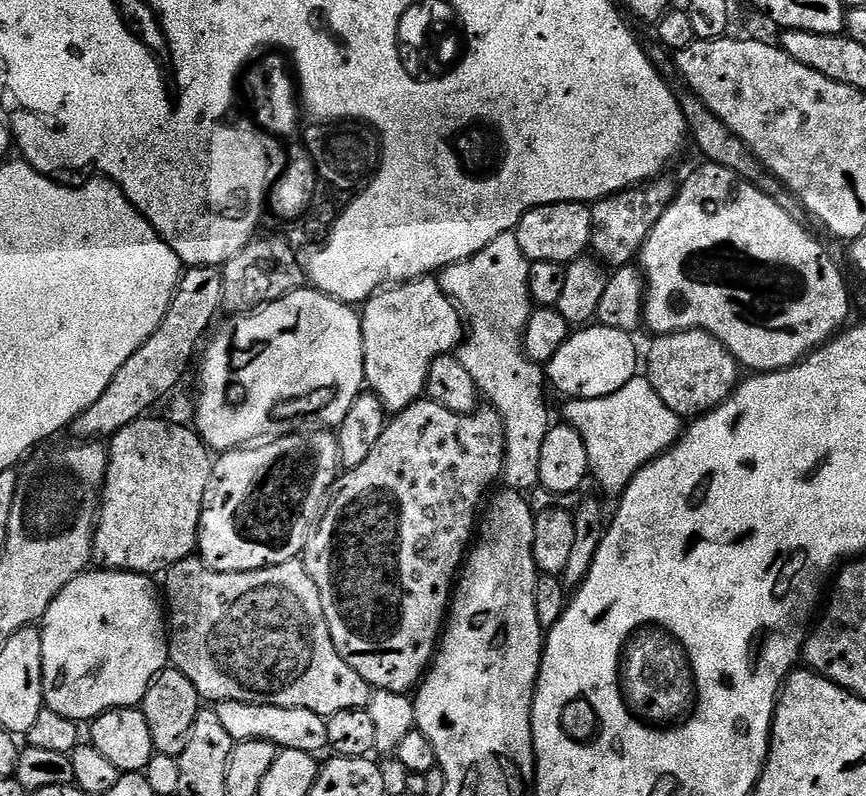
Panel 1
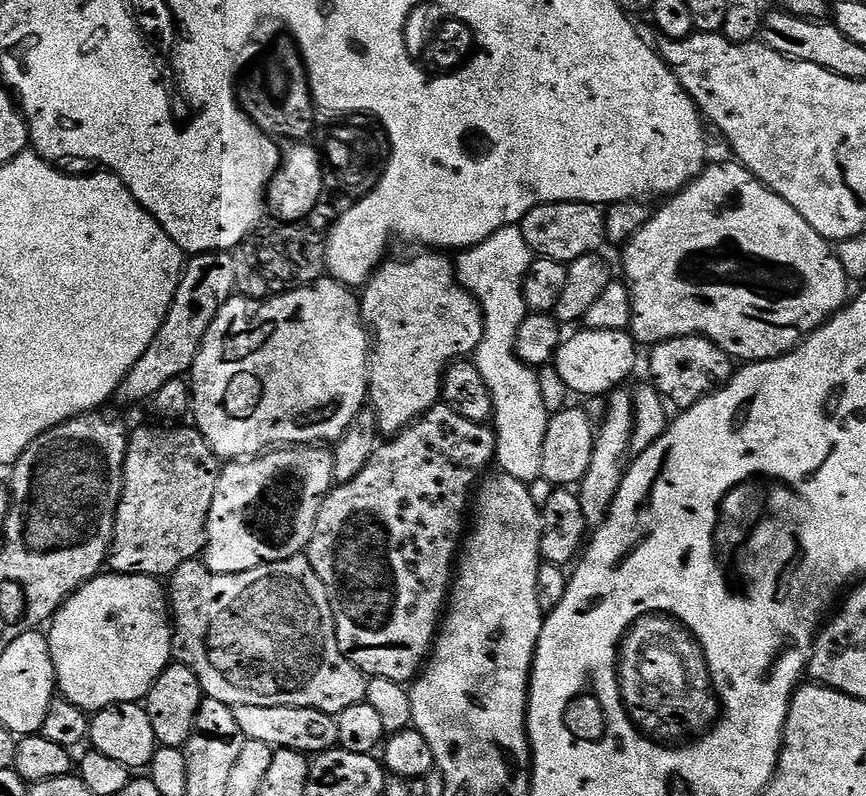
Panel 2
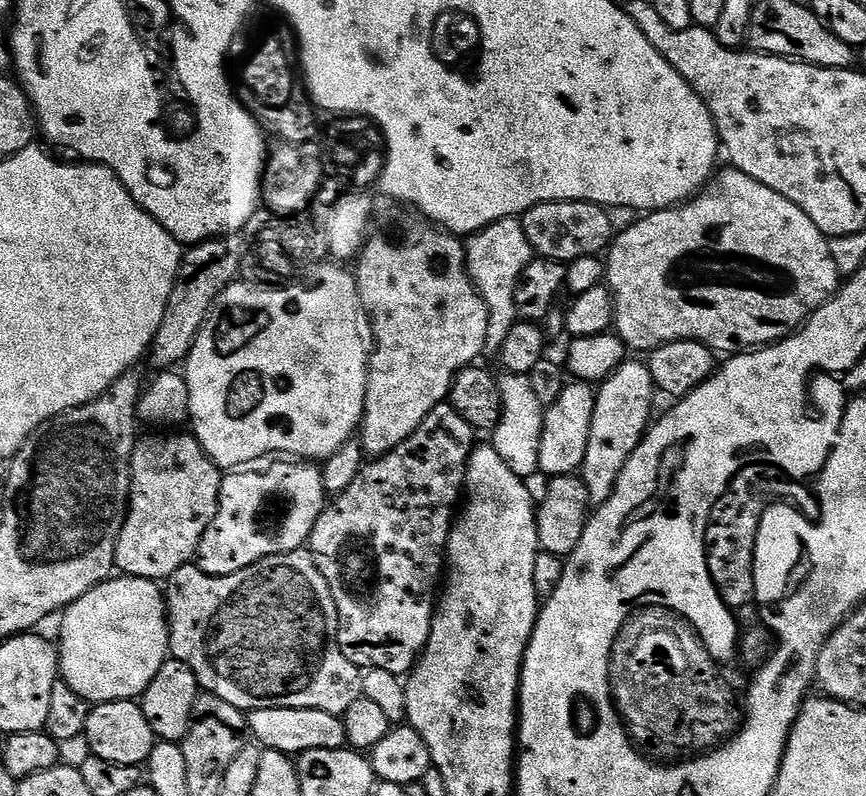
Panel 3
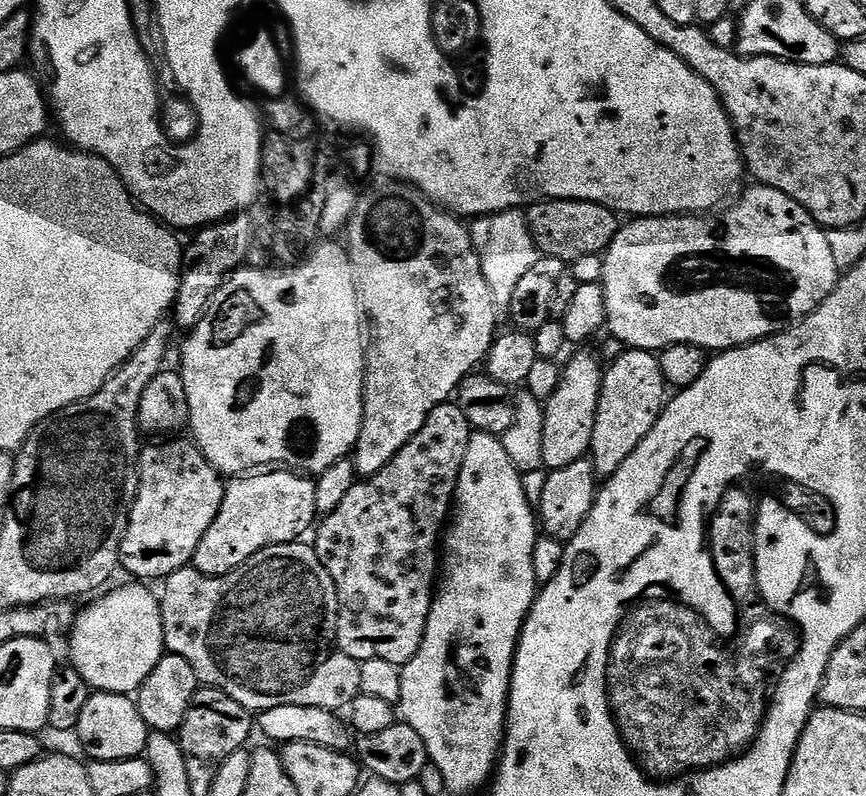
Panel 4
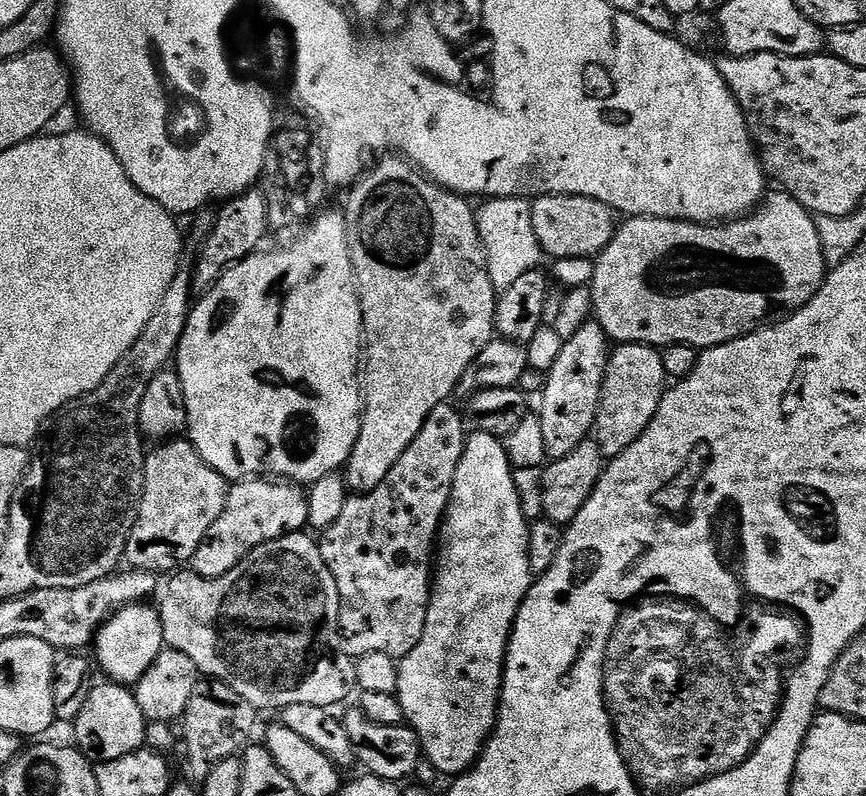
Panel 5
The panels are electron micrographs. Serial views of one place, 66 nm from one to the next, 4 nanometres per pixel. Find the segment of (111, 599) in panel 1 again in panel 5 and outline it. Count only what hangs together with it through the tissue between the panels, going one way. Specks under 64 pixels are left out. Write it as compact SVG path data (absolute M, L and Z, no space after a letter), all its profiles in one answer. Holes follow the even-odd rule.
M141 602L127 604L108 617L108 621L100 627L100 631L94 637L94 649L96 648L95 663L105 672L109 681L134 686L150 670L154 658L163 652L166 645L162 634L162 622L159 611L151 608L151 603Z

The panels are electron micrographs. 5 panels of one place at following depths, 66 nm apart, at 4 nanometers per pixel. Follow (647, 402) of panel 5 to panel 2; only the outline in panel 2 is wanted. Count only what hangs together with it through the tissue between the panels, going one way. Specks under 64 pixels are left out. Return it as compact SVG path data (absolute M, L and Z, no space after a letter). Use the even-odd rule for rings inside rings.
M617 390L607 397L608 409L604 412L604 421L601 424L599 421L594 432L596 441L592 447L590 466L586 466L586 474L580 479L578 485L582 514L590 526L599 526L608 515L610 506L620 489L620 480L626 471L622 456L630 446L632 429L636 424L636 406L633 393L624 391Z

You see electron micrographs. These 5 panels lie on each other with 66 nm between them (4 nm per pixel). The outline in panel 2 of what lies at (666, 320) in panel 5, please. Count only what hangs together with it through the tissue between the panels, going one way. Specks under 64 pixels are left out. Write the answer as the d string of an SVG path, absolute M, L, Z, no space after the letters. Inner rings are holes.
M709 163L687 188L675 193L669 199L672 201L665 208L660 208L657 212L655 209L649 215L647 222L633 234L632 239L623 245L625 276L623 279L627 283L628 296L632 300L630 335L637 345L655 346L662 343L663 340L673 340L676 336L705 336L707 340L712 340L723 352L737 361L769 360L784 356L787 352L792 351L797 344L803 341L805 336L809 336L814 329L825 324L835 312L839 312L849 299L850 281L848 275L842 270L842 262L838 262L833 245L822 239L818 230L814 230L814 226L810 226L810 222L806 222L806 218L802 218L802 214L798 214L798 210L794 210L794 206L790 206L790 202L778 198L778 194L774 194L762 181L757 180L743 164L731 163ZM747 256L761 256L762 259L769 260L769 264L758 265L756 272L758 275L764 276L766 283L772 284L772 292L768 288L747 288L744 284L736 284L736 279L740 276L740 263Z

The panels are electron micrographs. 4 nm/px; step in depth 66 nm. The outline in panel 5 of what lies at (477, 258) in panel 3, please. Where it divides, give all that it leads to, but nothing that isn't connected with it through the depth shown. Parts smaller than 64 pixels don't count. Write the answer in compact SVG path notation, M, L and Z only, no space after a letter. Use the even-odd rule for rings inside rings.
M515 196L514 198L488 198L481 208L475 209L478 234L488 263L490 282L497 293L510 290L510 285L522 274L535 272L541 267L542 253L538 238L534 238L534 218L532 217L532 200Z

